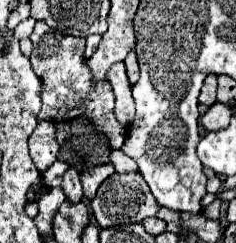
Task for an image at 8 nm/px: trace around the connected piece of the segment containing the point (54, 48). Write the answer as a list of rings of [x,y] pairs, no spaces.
[[[37,21],[35,29],[31,33],[31,41],[33,41],[31,65],[33,65],[33,71],[37,73],[37,77],[41,77],[41,81],[43,81],[43,91],[41,91],[43,105],[41,105],[41,111],[37,115],[39,121],[43,121],[43,119],[47,119],[47,121],[71,121],[79,115],[85,115],[109,139],[111,147],[119,149],[125,141],[125,127],[113,115],[115,97],[113,97],[109,81],[93,83],[91,71],[87,67],[87,59],[83,55],[85,39],[57,33],[47,23]]]

